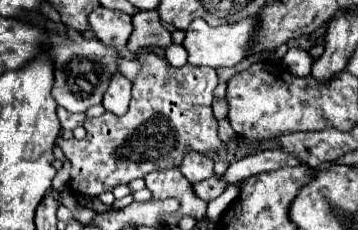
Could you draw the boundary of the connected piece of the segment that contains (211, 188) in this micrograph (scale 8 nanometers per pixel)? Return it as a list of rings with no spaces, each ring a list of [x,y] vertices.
[[[212,175],[210,179],[192,185],[192,189],[196,191],[196,197],[200,197],[204,201],[212,201],[212,199],[220,197],[220,193],[224,193],[226,187],[228,187],[228,183],[222,183],[220,175]]]

